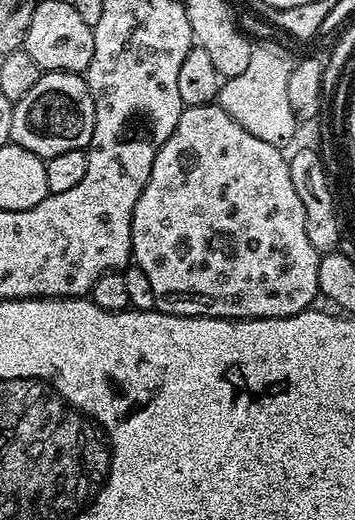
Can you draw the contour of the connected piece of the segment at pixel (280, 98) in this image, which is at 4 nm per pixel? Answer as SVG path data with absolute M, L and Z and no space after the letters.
M264 40L253 43L250 50L250 63L246 70L237 76L229 76L220 85L218 103L242 130L250 130L254 138L262 138L262 142L270 142L277 146L285 146L296 136L298 121L294 118L294 110L290 110L289 82L294 55L288 48L283 48L276 40Z

